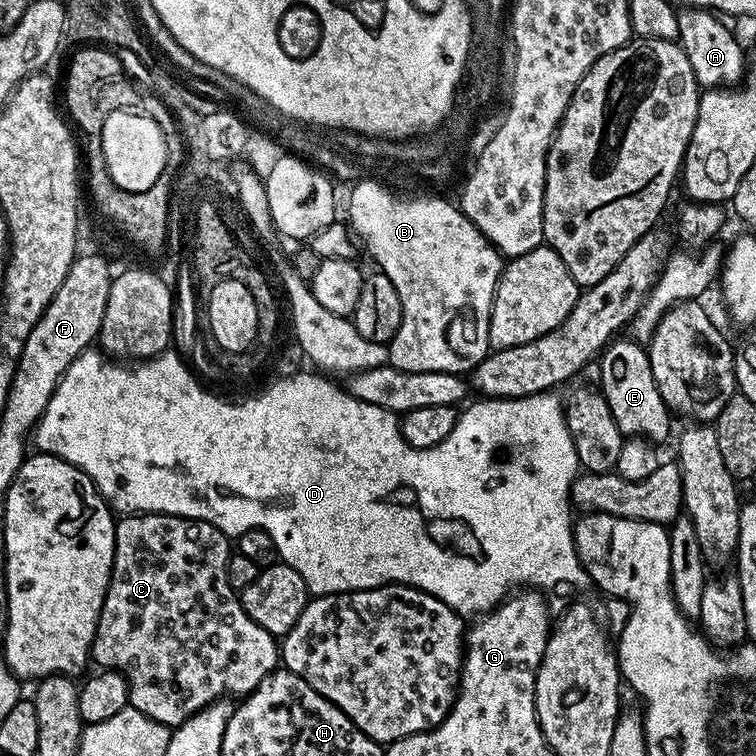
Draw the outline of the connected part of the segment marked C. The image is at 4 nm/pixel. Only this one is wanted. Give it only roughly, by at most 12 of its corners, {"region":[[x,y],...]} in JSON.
{"region":[[116,520],[91,659],[175,726],[282,660],[230,540]]}

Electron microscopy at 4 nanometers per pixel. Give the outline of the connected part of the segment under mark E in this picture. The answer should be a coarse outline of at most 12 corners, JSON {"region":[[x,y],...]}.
{"region":[[613,339],[599,391],[625,437],[673,435],[645,345]]}

